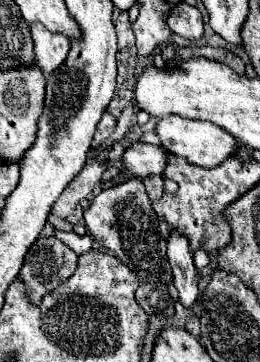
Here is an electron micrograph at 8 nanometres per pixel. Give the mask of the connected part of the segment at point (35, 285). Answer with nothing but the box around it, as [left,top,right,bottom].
[21,236,77,302]

